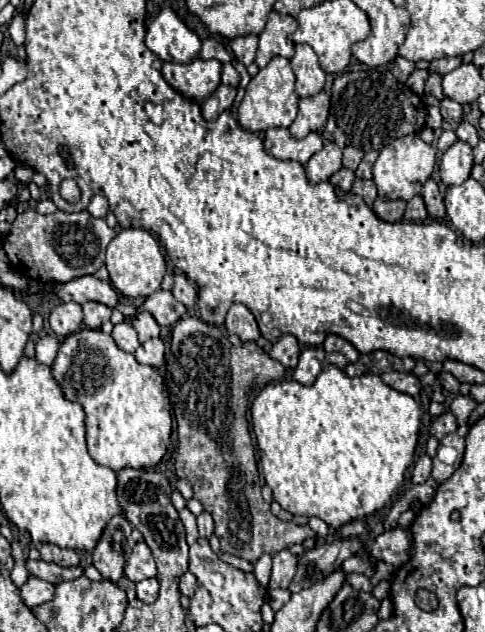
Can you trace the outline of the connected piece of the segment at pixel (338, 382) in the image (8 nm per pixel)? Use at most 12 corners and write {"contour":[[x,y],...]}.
{"contour":[[328,366],[252,402],[264,480],[340,528],[390,502],[422,415]]}

